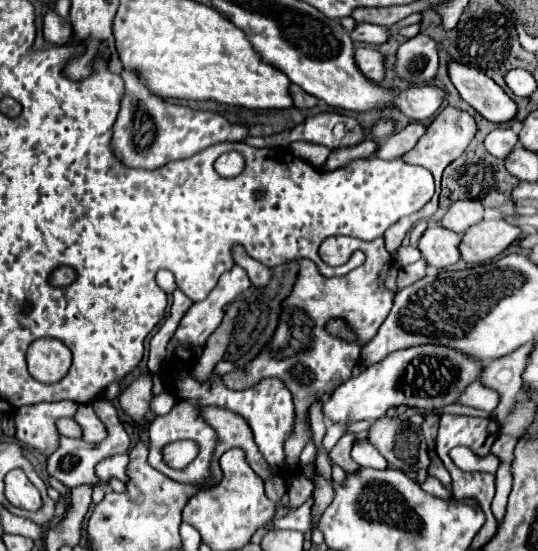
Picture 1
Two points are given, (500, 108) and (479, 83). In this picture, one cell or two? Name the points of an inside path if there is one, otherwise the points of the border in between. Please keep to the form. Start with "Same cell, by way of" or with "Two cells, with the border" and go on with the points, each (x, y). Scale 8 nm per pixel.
Same cell, by way of (490, 98)

